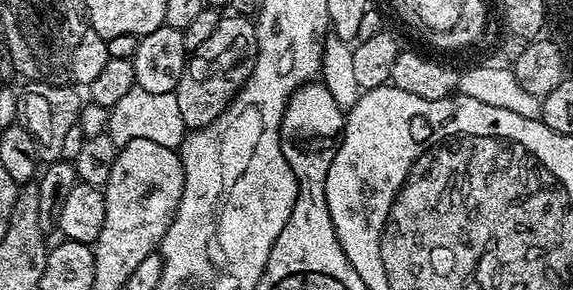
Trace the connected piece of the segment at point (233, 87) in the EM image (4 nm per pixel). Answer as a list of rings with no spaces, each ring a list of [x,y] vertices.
[[[222,17],[215,32],[211,32],[211,36],[203,40],[199,48],[191,51],[183,76],[179,76],[175,91],[179,100],[179,113],[183,115],[183,124],[190,131],[210,126],[233,101],[253,68],[253,59],[257,56],[256,25],[248,17],[232,17]]]

